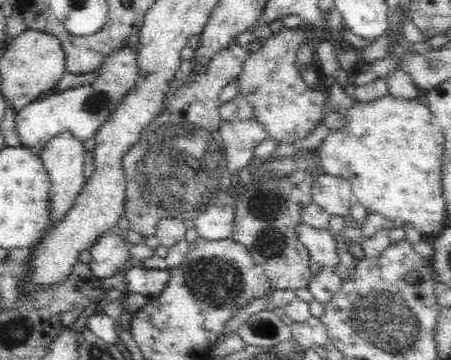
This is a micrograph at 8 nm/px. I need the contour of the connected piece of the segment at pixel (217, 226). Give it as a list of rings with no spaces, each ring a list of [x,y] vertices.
[[[223,196],[193,219],[197,235],[211,241],[221,241],[231,237],[234,230],[234,206]]]

